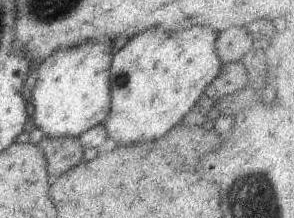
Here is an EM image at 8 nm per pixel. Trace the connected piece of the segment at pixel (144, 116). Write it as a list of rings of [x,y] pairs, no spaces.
[[[202,25],[177,31],[154,27],[138,33],[120,48],[113,56],[109,76],[111,109],[104,122],[108,138],[124,144],[140,144],[162,138],[170,128],[180,124],[221,71],[223,62],[217,55],[217,34],[213,28]]]

